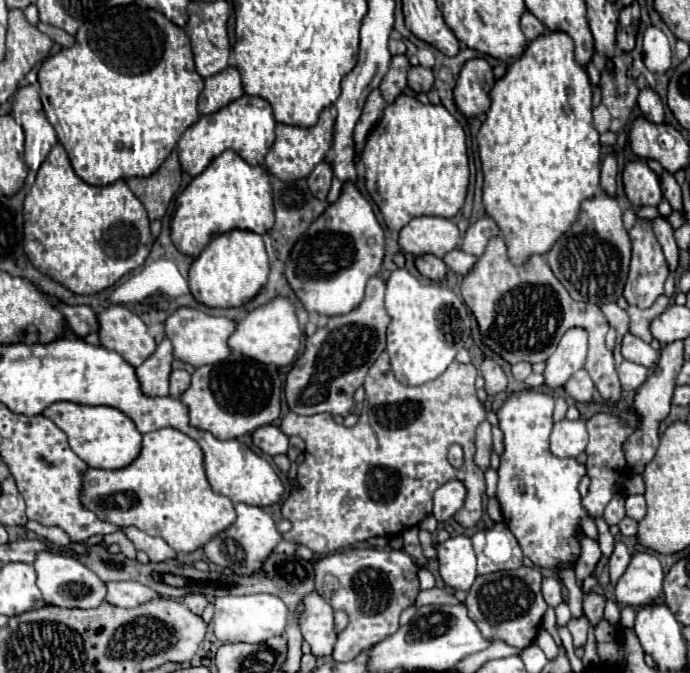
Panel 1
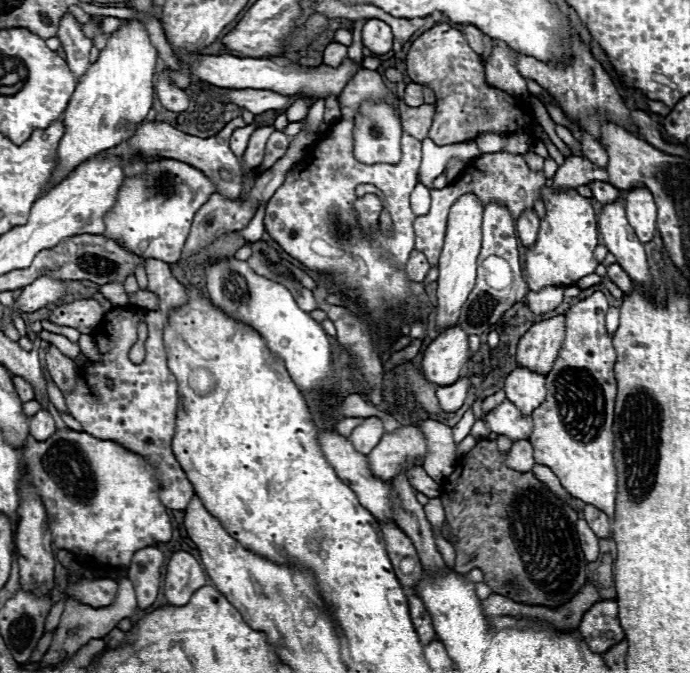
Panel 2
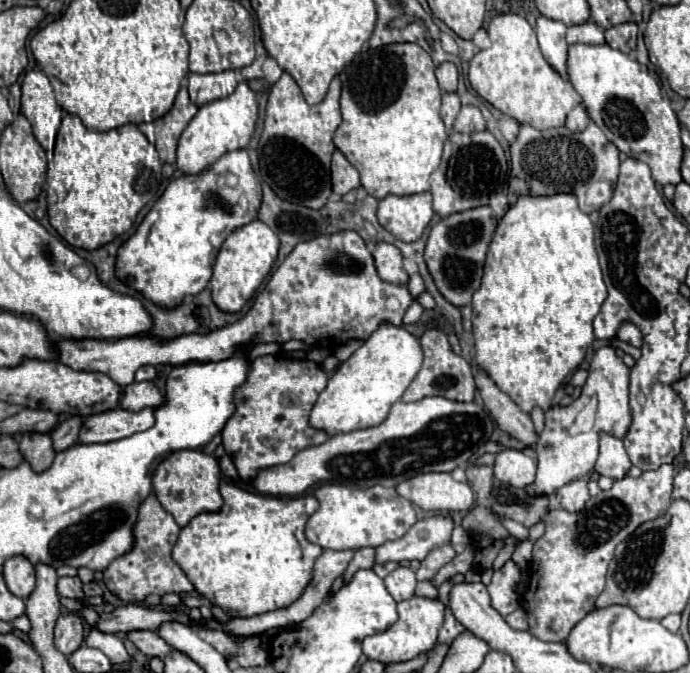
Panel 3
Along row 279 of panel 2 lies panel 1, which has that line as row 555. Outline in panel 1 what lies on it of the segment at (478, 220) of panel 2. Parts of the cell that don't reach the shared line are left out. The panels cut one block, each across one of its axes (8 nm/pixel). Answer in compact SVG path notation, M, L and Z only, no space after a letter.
M450 536L438 546L442 580L454 590L470 590L476 580L476 554L468 536Z

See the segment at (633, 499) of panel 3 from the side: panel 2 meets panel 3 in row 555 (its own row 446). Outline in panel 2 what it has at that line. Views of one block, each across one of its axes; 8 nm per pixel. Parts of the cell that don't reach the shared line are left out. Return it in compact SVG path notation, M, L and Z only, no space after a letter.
M602 292L576 302L566 312L566 338L558 360L546 376L546 400L532 412L534 430L528 438L538 464L548 466L574 498L614 518L618 494L614 462L614 400L616 350L606 330L608 300Z

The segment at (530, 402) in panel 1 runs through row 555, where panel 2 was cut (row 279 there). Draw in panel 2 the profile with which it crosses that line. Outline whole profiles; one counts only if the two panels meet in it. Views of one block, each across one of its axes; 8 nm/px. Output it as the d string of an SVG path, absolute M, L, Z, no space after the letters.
M548 186L542 190L542 200L546 216L540 220L536 242L526 248L522 270L522 276L532 292L540 292L548 286L574 286L580 278L594 274L600 264L594 258L594 248L598 246L598 226L590 200L580 196L574 188L552 190Z

